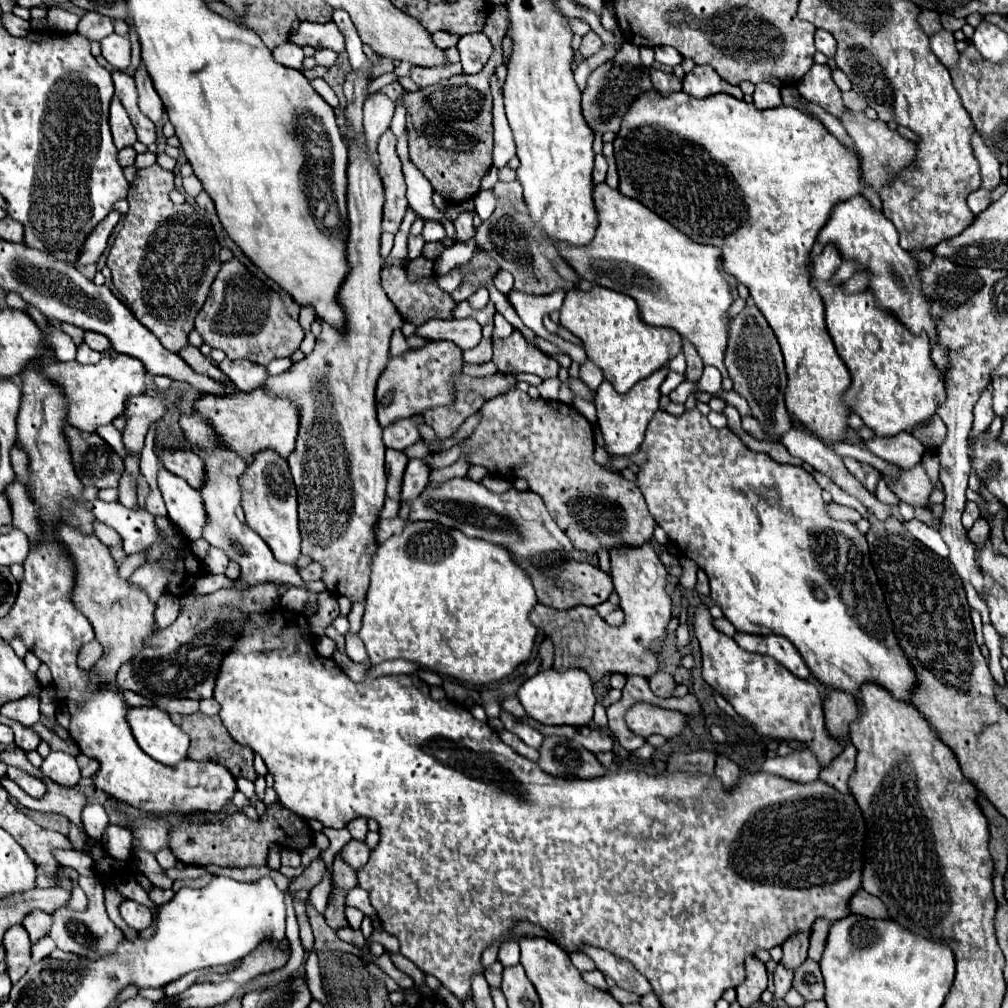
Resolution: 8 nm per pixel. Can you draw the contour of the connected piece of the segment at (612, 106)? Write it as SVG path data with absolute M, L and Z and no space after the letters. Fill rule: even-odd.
M625 42L623 48L617 52L615 60L609 60L605 64L601 64L599 68L595 68L587 80L583 94L583 116L585 122L589 124L589 128L593 132L619 132L623 114L629 112L629 106L643 94L643 92L651 92L653 90L653 82L651 82L651 74L649 68L643 66L641 58L639 58L639 48L635 44ZM625 86L625 92L623 92Z

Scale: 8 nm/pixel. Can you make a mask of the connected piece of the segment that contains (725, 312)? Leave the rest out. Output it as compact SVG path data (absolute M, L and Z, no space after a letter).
M605 182L595 186L595 190L593 190L593 200L595 200L595 206L597 206L597 212L599 212L599 226L597 226L597 234L595 234L593 242L591 242L589 246L581 246L581 248L567 248L565 244L561 244L561 248L559 248L561 256L569 262L569 266L573 266L573 268L577 270L577 274L579 274L581 278L585 278L585 280L589 280L589 282L593 282L593 284L601 284L601 286L605 286L605 288L611 288L611 290L629 294L629 296L637 302L639 312L641 312L641 318L643 318L647 324L651 324L651 326L669 326L669 328L675 328L683 338L687 338L687 340L697 348L697 352L699 352L703 364L709 364L709 366L719 368L722 377L728 377L724 358L725 348L727 348L727 334L729 334L727 330L729 330L729 322L731 322L731 318L729 318L729 306L733 304L733 294L731 294L731 288L729 288L727 280L723 278L723 274L721 274L721 270L719 270L719 264L721 264L721 250L712 245L693 242L693 240L687 238L683 232L677 232L677 228L673 228L669 222L661 220L655 212L649 212L641 202L623 196L619 190L609 188Z

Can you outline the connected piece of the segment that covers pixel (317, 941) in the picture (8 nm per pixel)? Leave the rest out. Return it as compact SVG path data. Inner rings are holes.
M307 902L307 912L312 931L314 931L314 950L323 952L349 952L353 956L361 956L361 950L357 950L357 946L341 942L337 938L337 934L329 928L325 919L321 914L315 912L315 908Z

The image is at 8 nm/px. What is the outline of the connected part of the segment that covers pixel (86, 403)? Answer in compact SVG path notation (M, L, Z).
M105 354L97 364L79 364L73 362L49 362L45 366L45 374L55 380L69 398L67 422L79 430L93 432L101 424L109 424L117 416L125 412L125 404L129 396L145 394L145 378L147 370L141 360L125 356L125 354Z

